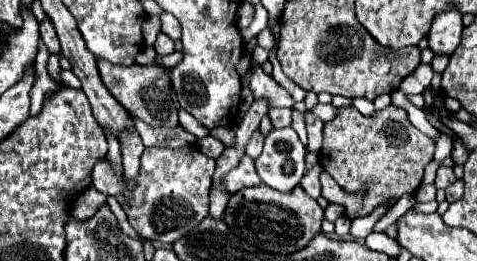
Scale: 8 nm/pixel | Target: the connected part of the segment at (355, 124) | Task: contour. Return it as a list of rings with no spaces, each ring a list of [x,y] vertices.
[[[390,104],[370,116],[362,116],[354,106],[338,108],[334,120],[324,124],[324,146],[320,154],[322,168],[346,190],[356,192],[368,186],[364,208],[358,216],[374,210],[388,198],[400,198],[406,192],[416,192],[422,182],[424,166],[434,158],[434,140],[424,136],[408,120],[408,112]]]

